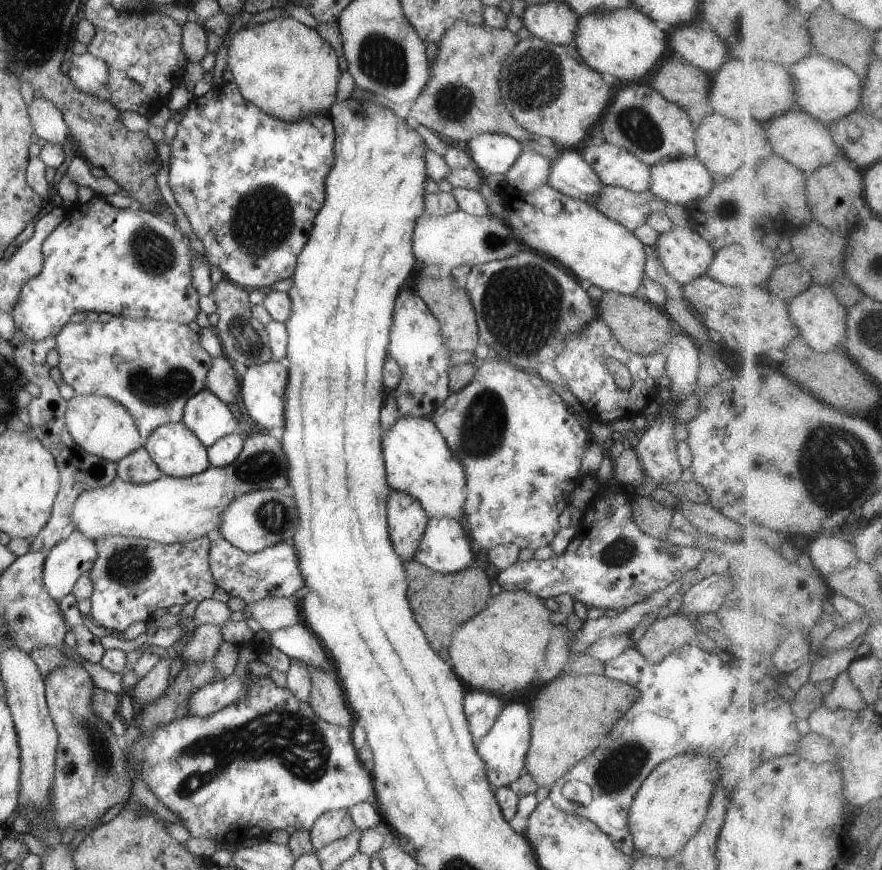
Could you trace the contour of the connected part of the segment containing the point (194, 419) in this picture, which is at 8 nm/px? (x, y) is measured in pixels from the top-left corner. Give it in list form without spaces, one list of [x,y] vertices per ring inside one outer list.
[[[208,389],[188,399],[181,423],[208,448],[236,430],[238,420],[231,408]]]

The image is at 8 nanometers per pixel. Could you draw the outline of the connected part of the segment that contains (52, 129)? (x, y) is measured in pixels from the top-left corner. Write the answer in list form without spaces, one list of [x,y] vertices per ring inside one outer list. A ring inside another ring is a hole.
[[[35,96],[29,107],[29,115],[34,132],[47,142],[64,145],[69,136],[68,124],[54,102]]]

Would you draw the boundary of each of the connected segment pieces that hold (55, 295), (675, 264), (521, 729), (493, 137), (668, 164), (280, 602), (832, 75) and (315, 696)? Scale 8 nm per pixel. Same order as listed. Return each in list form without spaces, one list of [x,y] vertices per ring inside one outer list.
[[[96,195],[85,204],[76,202],[64,220],[42,243],[44,264],[36,278],[28,280],[12,311],[15,328],[26,340],[40,342],[55,338],[76,312],[106,312],[114,317],[156,319],[188,325],[200,312],[199,298],[192,284],[192,254],[182,231],[169,218],[145,210],[118,209]]]
[[[674,225],[656,240],[656,256],[662,268],[679,285],[706,275],[715,249],[690,227]]]
[[[506,701],[502,713],[496,718],[490,732],[476,744],[478,756],[486,764],[486,778],[494,788],[509,787],[524,772],[526,756],[530,750],[530,721],[531,716],[526,705]]]
[[[492,132],[470,138],[466,146],[473,164],[483,177],[506,174],[524,151],[524,146],[512,136]]]
[[[696,156],[690,158],[676,158],[676,160],[664,160],[653,165],[650,170],[652,180],[648,192],[654,194],[656,198],[671,204],[679,204],[686,208],[692,208],[700,202],[704,196],[710,194],[712,186],[716,183],[716,178],[708,172],[708,169],[700,162]]]
[[[295,595],[266,597],[254,604],[247,604],[247,607],[248,614],[262,626],[262,631],[269,634],[296,624],[304,625],[302,612],[300,612],[300,600]]]
[[[819,52],[816,54],[818,56],[806,58],[794,66],[794,74],[800,82],[800,108],[830,125],[862,107],[864,79],[851,66]]]
[[[310,668],[310,673],[312,674],[312,684],[308,704],[312,710],[320,720],[328,724],[352,730],[356,722],[348,708],[346,698],[343,698],[338,679],[333,673],[316,670],[316,668]]]

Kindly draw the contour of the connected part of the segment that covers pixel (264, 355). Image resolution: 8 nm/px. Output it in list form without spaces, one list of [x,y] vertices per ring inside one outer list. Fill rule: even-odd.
[[[223,279],[218,284],[214,284],[211,295],[216,302],[216,308],[218,308],[216,313],[219,318],[214,329],[222,344],[225,357],[240,369],[247,369],[250,366],[258,366],[258,364],[270,361],[268,333],[265,326],[253,317],[249,292],[244,287]]]

